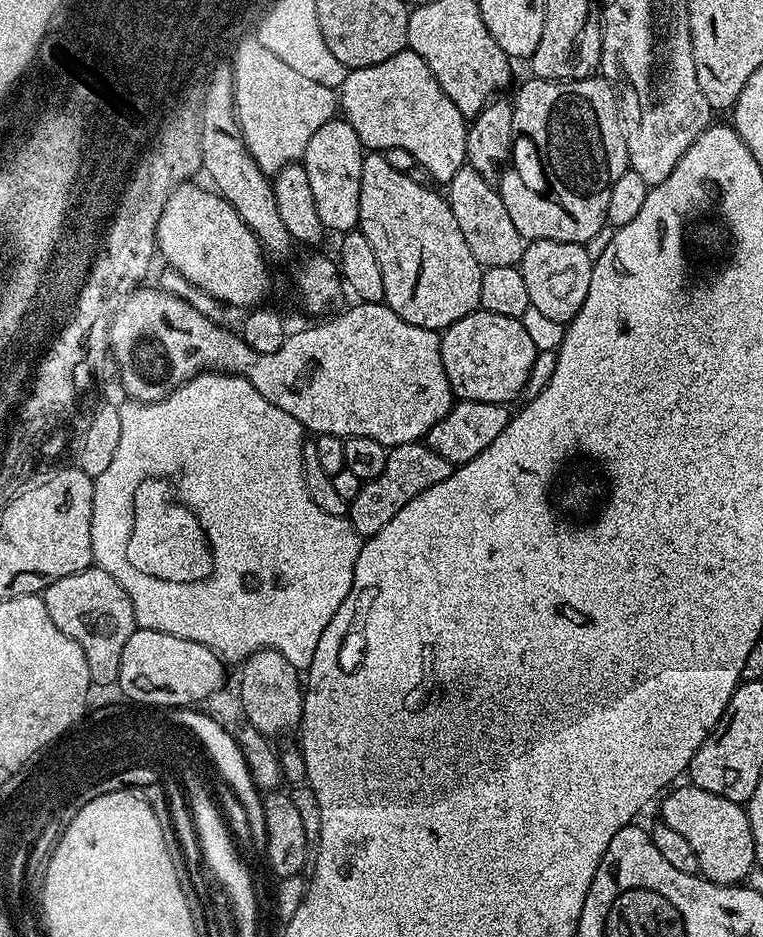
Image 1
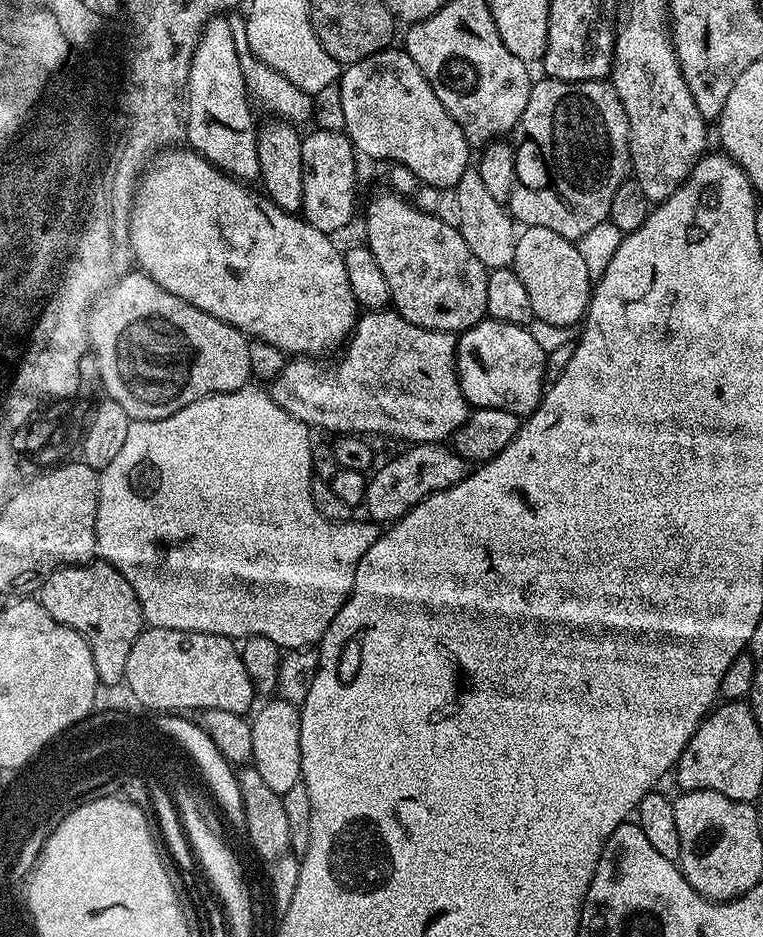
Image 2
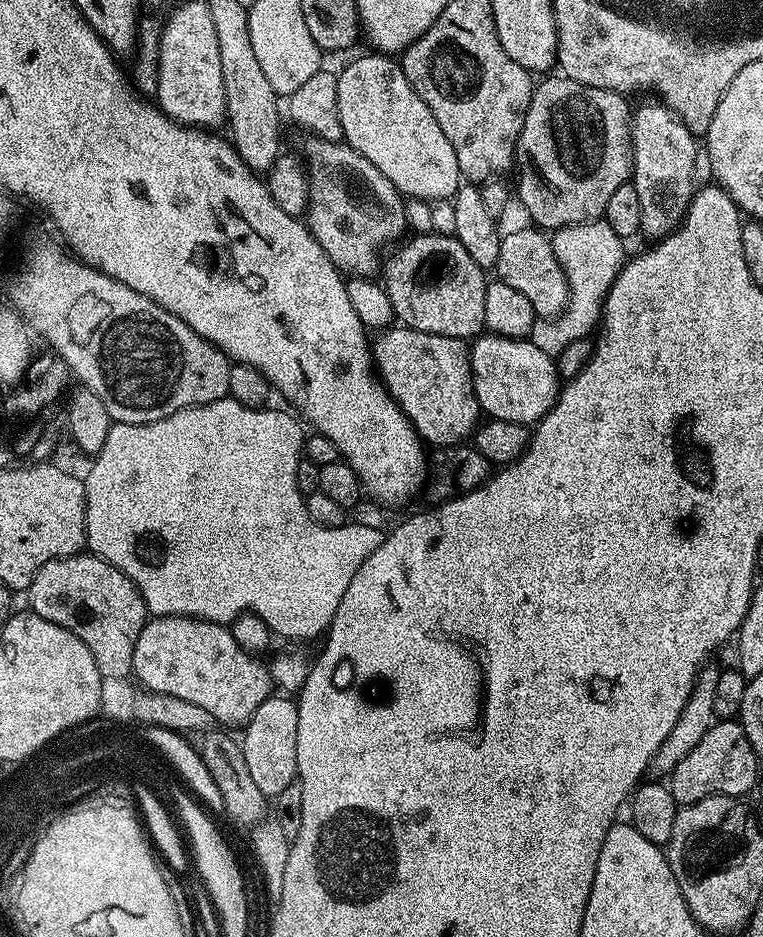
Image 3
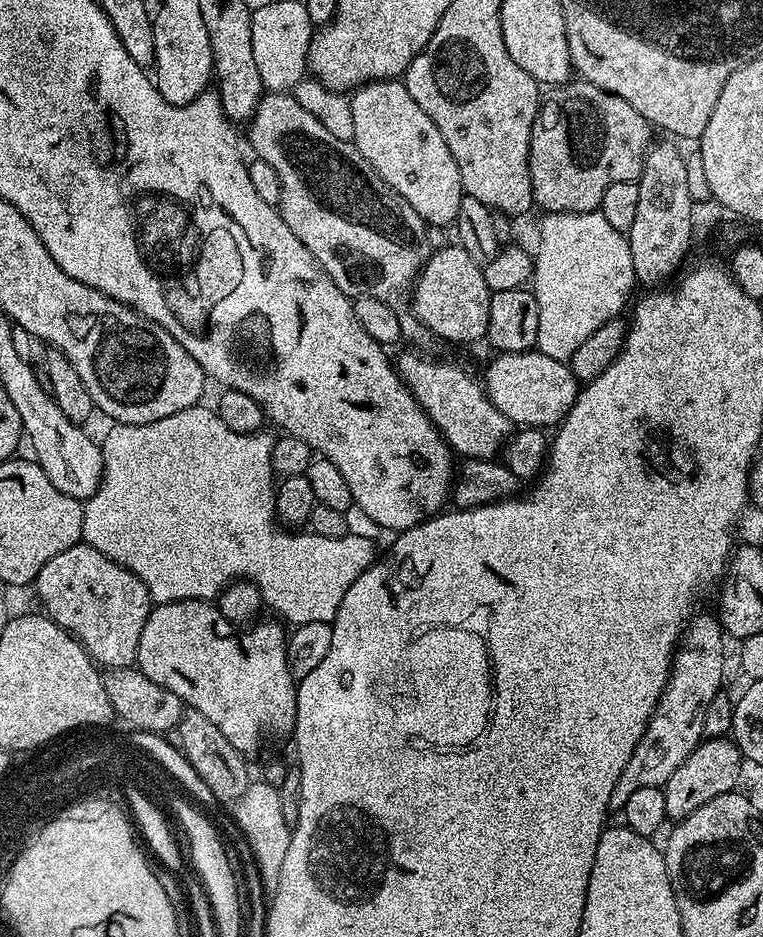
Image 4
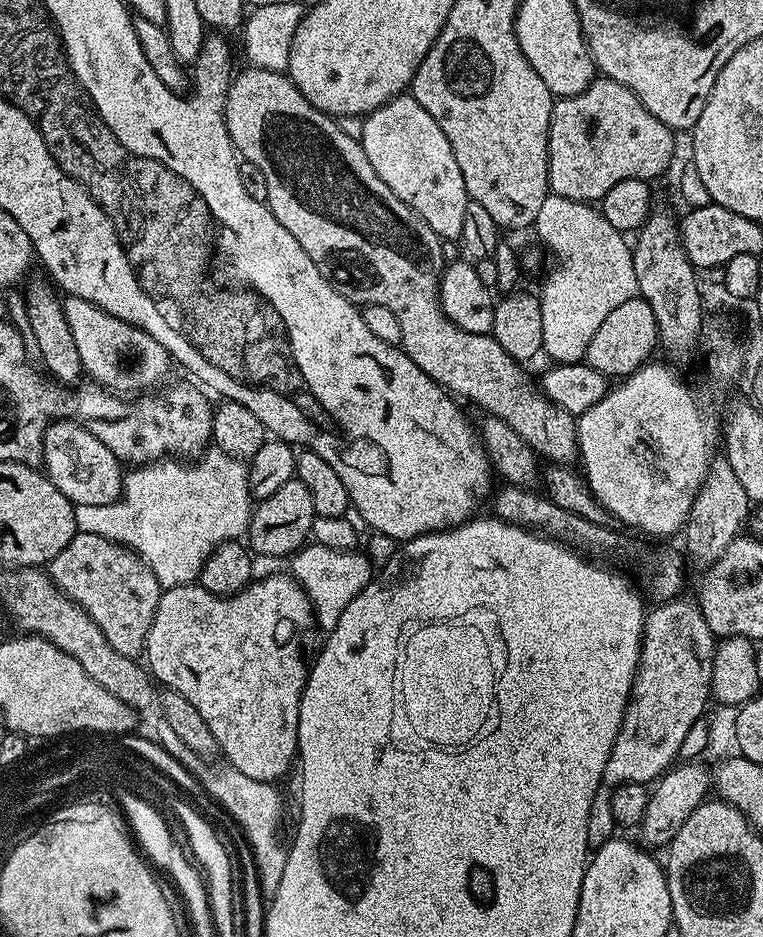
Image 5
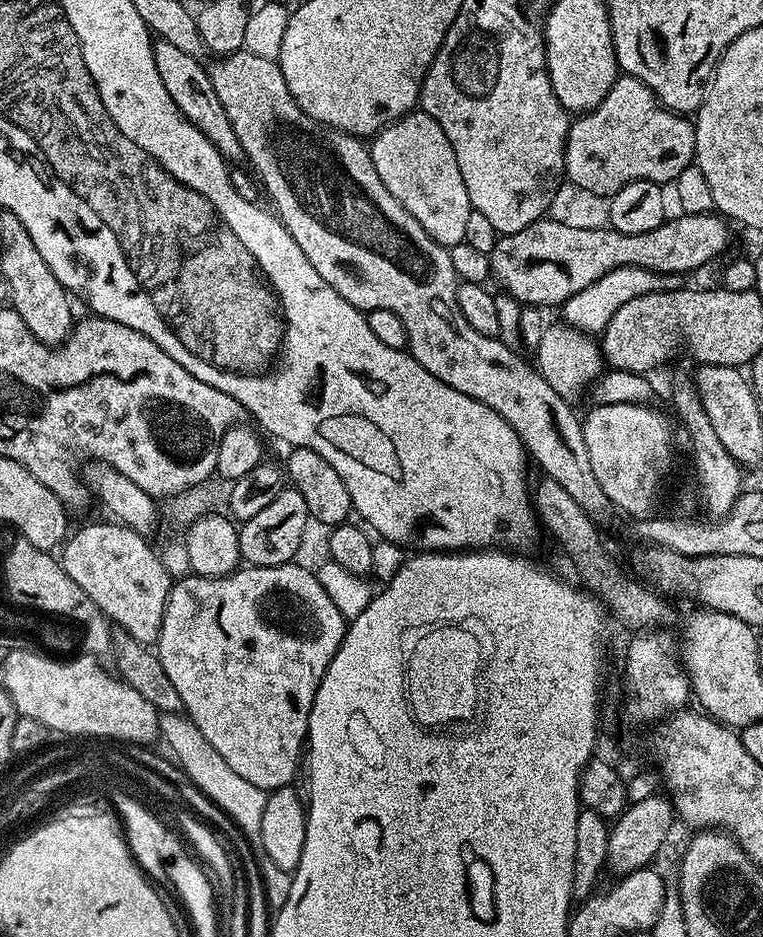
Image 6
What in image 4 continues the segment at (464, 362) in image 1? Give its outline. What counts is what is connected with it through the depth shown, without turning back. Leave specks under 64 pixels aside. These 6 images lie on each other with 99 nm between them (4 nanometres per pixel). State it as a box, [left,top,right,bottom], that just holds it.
[482,350,581,430]

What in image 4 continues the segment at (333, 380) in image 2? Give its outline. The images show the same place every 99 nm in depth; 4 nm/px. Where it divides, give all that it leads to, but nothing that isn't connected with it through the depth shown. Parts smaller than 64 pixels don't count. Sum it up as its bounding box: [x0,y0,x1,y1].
[394,350,513,460]

